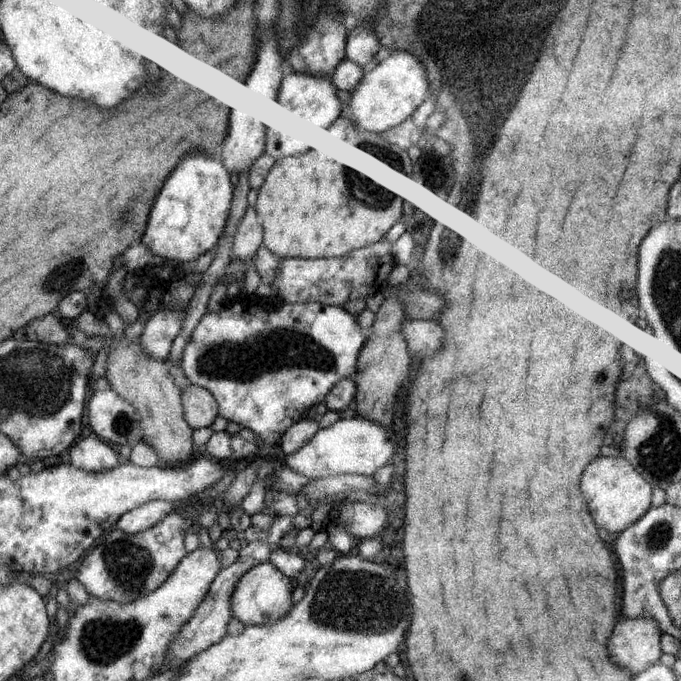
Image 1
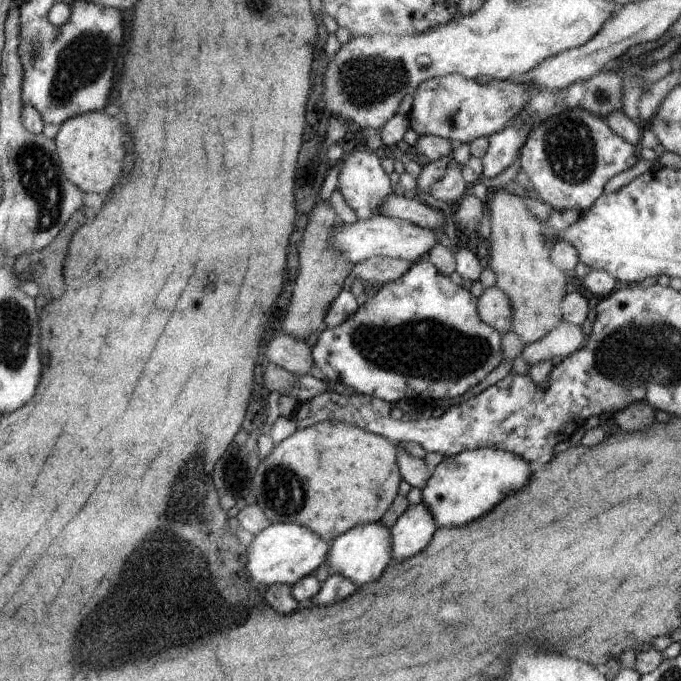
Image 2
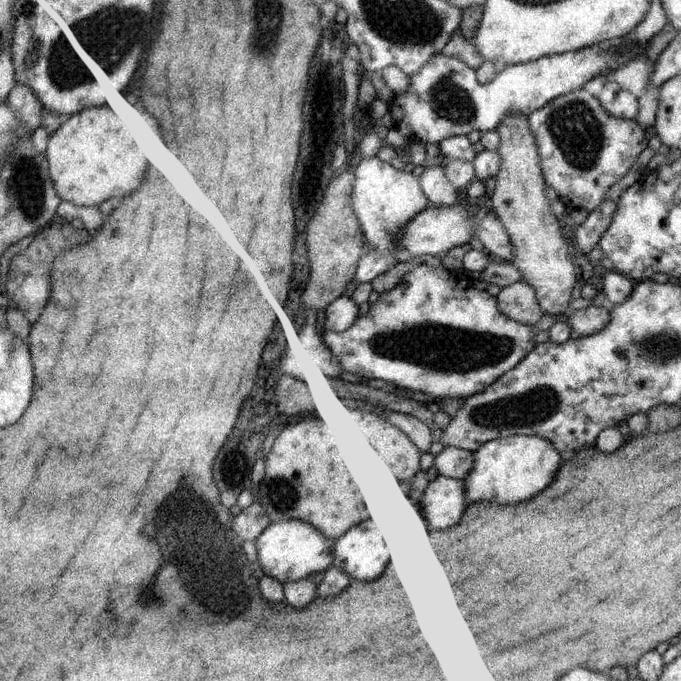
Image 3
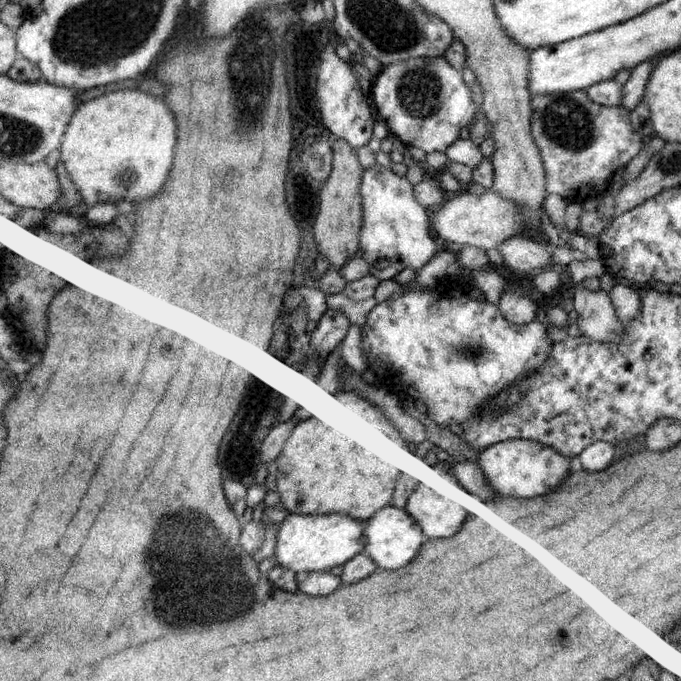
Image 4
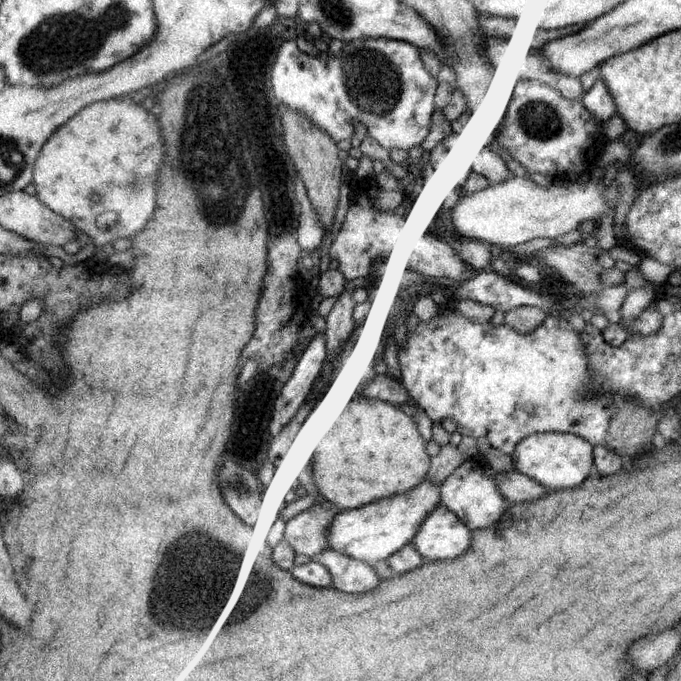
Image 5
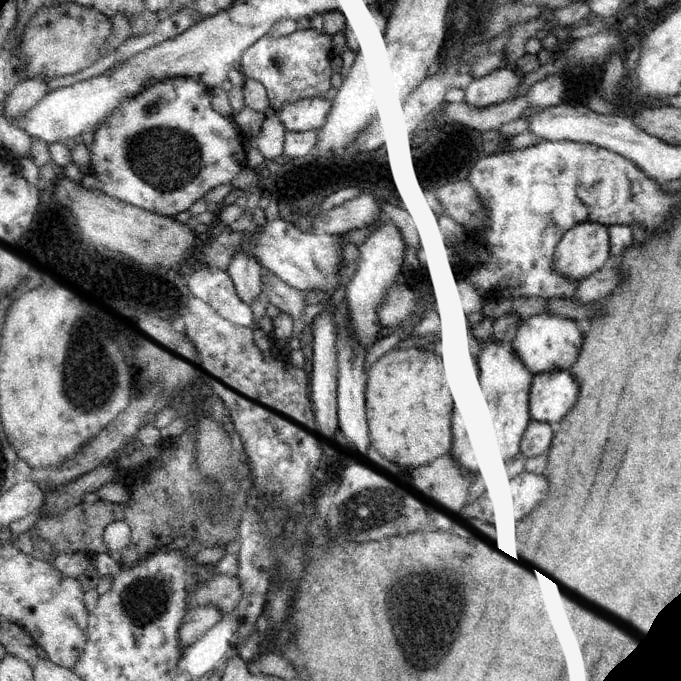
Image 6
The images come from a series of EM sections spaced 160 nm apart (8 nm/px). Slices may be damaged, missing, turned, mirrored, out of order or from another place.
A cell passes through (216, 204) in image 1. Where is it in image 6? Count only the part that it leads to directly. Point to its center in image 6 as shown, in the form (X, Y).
(584, 250)

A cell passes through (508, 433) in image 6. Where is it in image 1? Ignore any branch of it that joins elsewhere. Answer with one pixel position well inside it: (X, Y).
(388, 92)

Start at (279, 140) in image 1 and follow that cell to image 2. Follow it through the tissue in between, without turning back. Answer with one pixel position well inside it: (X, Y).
(363, 554)

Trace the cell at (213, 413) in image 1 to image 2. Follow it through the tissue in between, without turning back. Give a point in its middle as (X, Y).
(495, 307)

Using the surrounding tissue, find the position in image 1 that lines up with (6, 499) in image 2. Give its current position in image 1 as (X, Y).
(652, 116)

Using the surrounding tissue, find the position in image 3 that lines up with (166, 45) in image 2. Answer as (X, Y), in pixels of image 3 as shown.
(173, 40)

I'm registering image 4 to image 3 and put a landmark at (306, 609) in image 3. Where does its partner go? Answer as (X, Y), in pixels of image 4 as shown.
(317, 606)

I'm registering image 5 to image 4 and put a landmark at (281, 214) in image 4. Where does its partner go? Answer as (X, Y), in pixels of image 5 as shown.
(264, 228)

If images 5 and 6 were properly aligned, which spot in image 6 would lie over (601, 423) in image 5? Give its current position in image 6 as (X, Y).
(579, 206)

